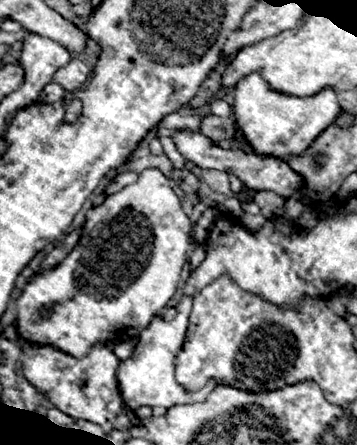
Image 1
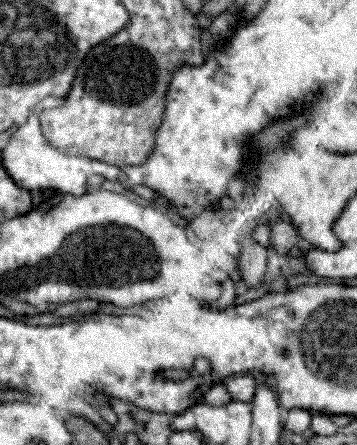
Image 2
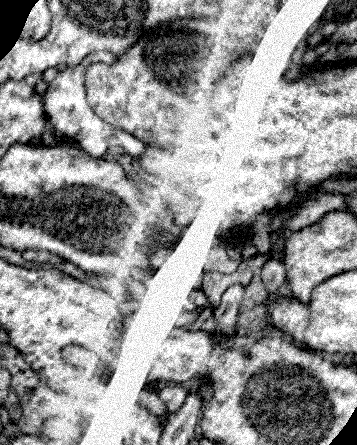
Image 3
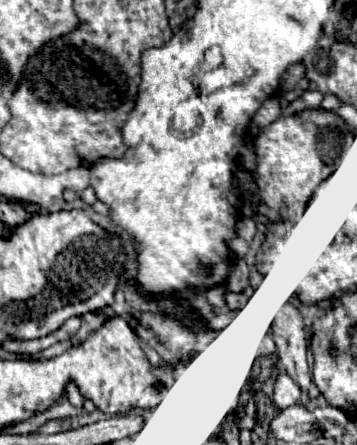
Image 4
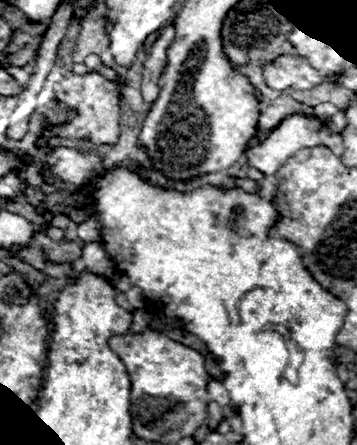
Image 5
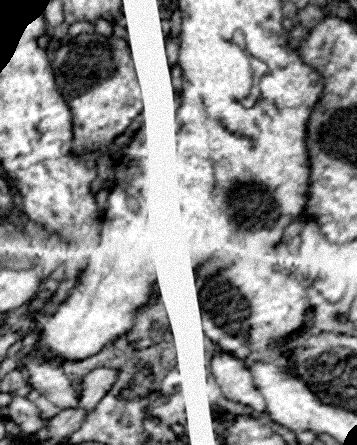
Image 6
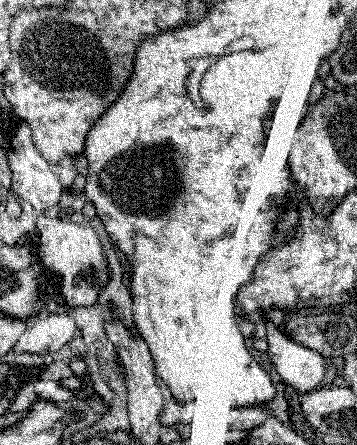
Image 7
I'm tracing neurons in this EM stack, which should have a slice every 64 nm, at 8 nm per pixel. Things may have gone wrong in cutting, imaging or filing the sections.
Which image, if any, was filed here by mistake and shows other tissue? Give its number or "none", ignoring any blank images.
none

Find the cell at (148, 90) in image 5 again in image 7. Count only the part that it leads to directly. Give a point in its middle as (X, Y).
(47, 333)

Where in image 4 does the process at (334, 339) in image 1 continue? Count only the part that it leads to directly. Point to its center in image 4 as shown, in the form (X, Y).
(66, 110)

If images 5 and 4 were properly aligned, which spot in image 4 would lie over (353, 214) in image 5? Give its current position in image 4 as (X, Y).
(48, 89)

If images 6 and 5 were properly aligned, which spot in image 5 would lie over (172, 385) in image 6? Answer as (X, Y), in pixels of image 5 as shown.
(120, 80)

